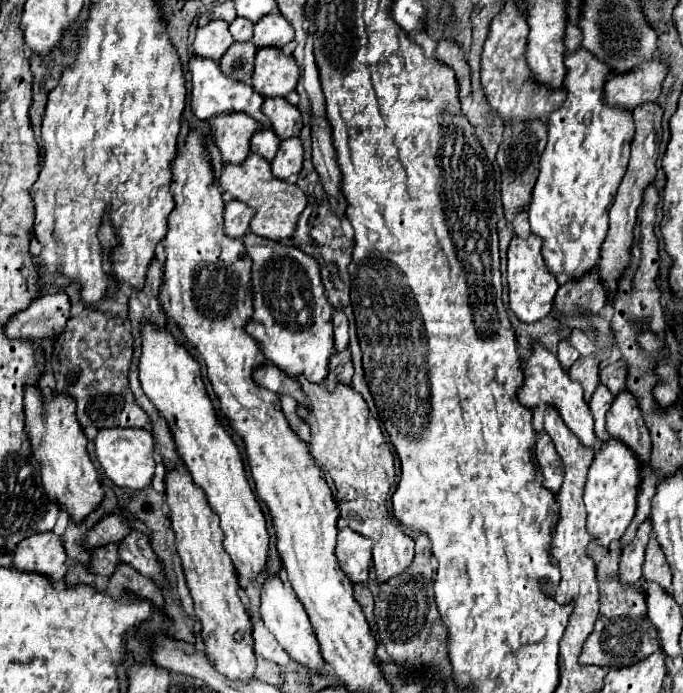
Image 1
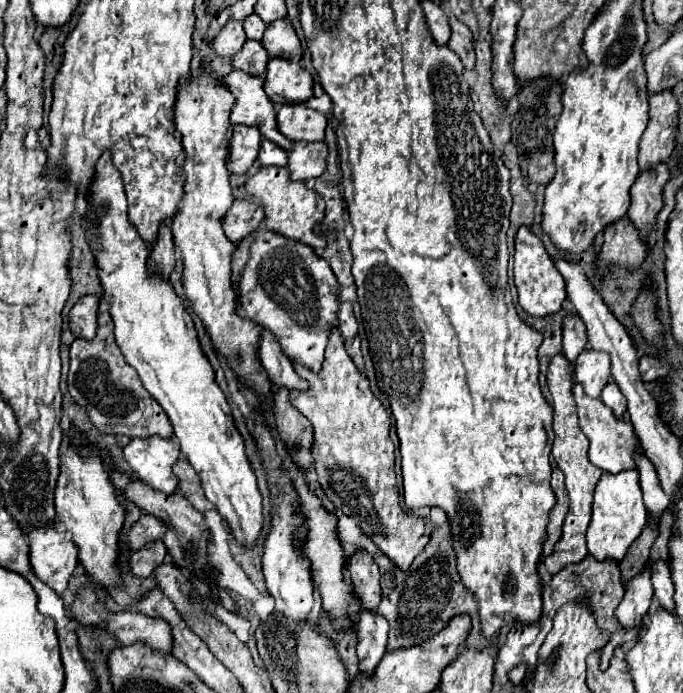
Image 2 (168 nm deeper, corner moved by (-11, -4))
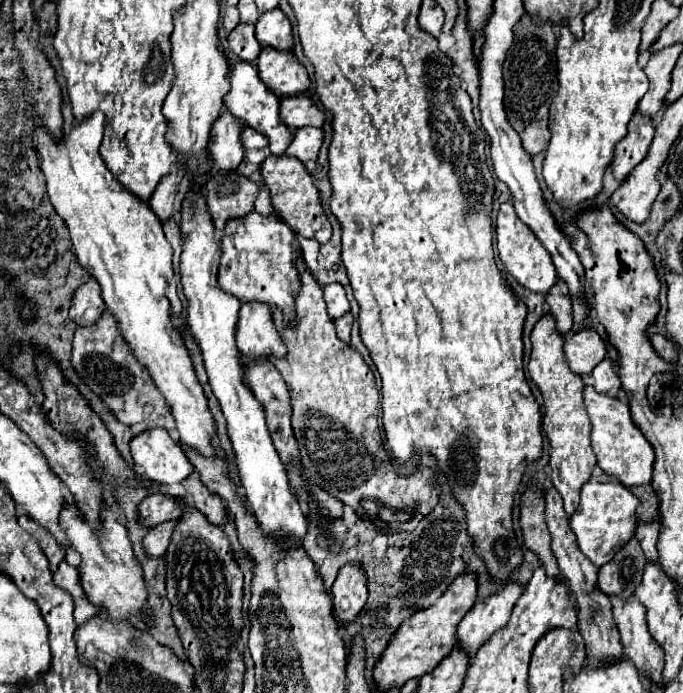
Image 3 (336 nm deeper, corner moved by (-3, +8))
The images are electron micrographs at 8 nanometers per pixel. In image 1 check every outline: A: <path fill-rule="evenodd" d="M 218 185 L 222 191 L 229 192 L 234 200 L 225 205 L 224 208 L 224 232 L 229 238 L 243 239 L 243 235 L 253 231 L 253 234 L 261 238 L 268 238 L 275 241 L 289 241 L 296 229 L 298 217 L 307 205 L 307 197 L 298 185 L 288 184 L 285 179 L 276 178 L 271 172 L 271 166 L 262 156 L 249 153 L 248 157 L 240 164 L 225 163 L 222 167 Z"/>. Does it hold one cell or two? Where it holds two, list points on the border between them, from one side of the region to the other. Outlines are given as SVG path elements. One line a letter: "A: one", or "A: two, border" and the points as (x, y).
A: two, border (234, 200), (243, 201), (254, 211), (249, 225), (250, 229)

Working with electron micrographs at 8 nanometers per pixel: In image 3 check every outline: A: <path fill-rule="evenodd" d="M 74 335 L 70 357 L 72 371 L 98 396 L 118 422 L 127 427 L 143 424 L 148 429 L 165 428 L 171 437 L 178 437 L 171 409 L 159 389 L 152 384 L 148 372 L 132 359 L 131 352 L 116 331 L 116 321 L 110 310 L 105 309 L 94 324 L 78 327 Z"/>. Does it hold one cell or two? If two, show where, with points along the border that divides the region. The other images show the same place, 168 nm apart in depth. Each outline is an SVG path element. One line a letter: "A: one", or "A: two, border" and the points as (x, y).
A: one

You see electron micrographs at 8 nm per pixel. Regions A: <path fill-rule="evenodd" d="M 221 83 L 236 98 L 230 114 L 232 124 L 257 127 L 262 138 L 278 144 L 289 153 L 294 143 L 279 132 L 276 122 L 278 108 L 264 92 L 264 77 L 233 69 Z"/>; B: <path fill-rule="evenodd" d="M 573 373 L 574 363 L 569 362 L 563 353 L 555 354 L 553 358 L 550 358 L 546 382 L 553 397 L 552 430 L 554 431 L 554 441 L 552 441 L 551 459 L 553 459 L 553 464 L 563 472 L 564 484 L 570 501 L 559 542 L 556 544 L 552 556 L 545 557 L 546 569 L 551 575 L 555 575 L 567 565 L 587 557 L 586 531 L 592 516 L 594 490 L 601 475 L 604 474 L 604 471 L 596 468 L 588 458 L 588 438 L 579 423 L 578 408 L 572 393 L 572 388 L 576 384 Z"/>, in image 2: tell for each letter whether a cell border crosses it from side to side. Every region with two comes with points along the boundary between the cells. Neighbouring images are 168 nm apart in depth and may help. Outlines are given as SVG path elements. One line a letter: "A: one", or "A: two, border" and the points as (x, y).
A: one
B: one

